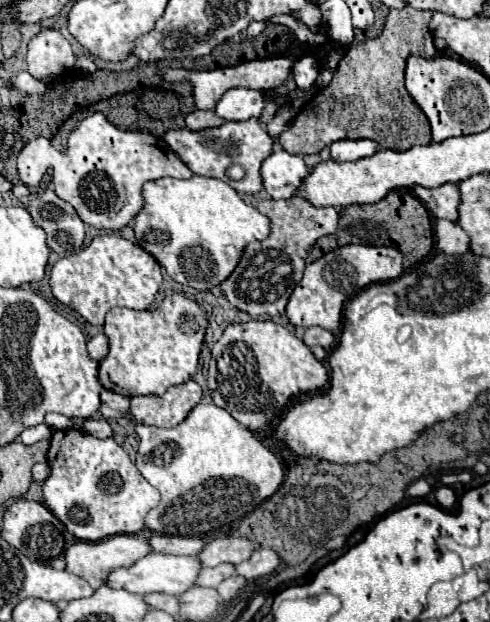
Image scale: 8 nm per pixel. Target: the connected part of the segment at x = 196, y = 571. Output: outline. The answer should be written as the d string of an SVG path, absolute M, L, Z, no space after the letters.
M148 553L142 557L132 569L116 569L110 573L108 587L112 589L126 589L130 593L168 593L168 595L182 595L188 591L202 571L198 557L184 557L184 555L168 555L168 553Z

